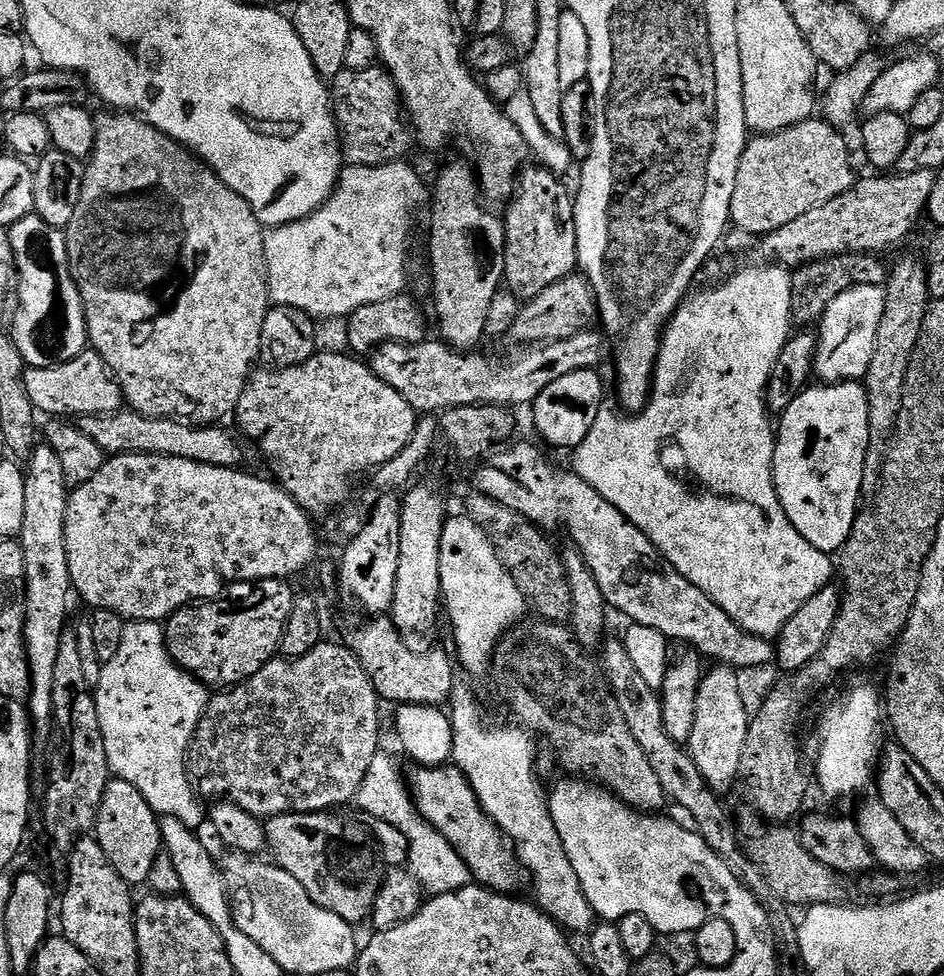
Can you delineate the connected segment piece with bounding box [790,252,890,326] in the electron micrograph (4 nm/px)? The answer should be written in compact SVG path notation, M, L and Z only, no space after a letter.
M843 252L837 256L824 256L821 260L811 260L809 264L801 264L791 273L792 320L800 326L812 326L824 315L826 306L838 298L847 288L858 286L883 286L888 283L889 265L880 261L876 254L862 252Z

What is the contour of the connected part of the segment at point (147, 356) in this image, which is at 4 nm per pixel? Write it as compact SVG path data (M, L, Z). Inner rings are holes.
M104 110L96 116L96 137L92 139L92 154L84 164L84 181L80 187L80 201L66 229L68 265L70 274L78 286L78 294L84 303L84 317L88 327L89 345L108 364L109 373L120 386L127 407L144 416L182 420L197 426L217 423L219 412L235 409L244 385L254 371L252 363L260 356L262 322L266 318L268 298L268 267L264 257L264 233L266 229L252 208L237 192L230 190L215 172L188 151L177 140L171 140L162 130L147 124L143 118L123 110Z

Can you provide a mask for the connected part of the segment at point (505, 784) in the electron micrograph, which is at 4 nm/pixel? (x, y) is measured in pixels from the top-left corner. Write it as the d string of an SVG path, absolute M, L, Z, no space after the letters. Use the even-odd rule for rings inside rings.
M463 668L453 671L449 700L453 763L471 782L484 812L512 843L523 869L531 873L535 903L565 931L587 935L595 925L596 915L585 898L570 858L566 856L547 801L543 793L540 794L536 780L536 749L530 740L531 735L518 726L496 728L486 724L484 712L471 686L472 680L473 675Z

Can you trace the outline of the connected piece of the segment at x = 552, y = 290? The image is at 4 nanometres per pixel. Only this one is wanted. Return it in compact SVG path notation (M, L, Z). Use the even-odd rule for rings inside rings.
M573 274L563 276L558 282L554 282L549 288L539 292L537 296L531 297L521 307L510 332L511 335L516 335L521 340L519 343L524 346L549 344L585 331L591 325L588 323L591 320L595 321L597 316L596 296L592 293L591 286L583 275Z

